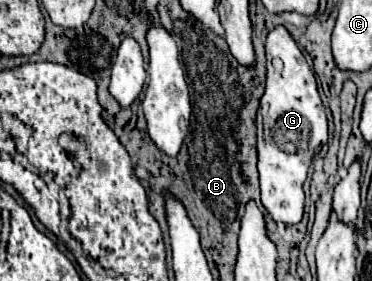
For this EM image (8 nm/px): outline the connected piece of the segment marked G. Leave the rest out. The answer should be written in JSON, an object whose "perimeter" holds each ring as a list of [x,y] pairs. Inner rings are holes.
{"perimeter":[[[276,26],[266,40],[266,60],[268,60],[268,80],[266,92],[258,108],[258,174],[262,204],[274,222],[286,226],[298,224],[304,216],[304,192],[302,184],[306,180],[308,168],[314,154],[328,140],[326,112],[316,88],[314,72],[310,70],[304,54],[288,34],[284,26]],[[272,58],[284,62],[284,70],[276,72],[272,68]]]}

